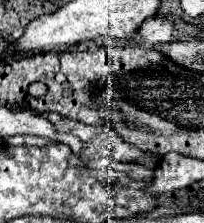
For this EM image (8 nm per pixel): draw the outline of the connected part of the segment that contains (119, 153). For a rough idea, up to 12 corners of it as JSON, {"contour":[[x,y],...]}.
{"contour":[[44,114],[58,132],[84,144],[82,162],[112,156],[142,162],[142,150],[124,142],[110,126],[90,126]]}

